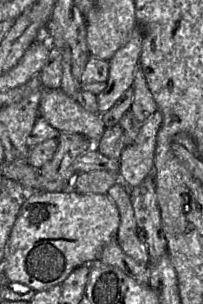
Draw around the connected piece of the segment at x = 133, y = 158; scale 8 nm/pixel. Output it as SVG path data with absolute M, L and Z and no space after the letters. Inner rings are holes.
M158 109L142 126L135 142L123 149L117 174L125 186L134 188L141 185L151 173L161 125L162 114Z

